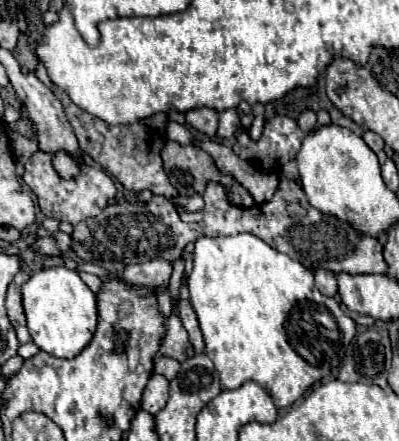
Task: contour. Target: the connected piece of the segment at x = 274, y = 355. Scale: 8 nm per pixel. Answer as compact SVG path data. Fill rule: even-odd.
M255 234L199 238L195 242L193 272L189 276L191 304L199 318L205 338L205 354L213 360L221 384L239 388L245 380L255 380L273 398L277 408L287 408L299 400L305 390L331 374L331 358L345 352L355 336L355 322L339 308L335 298L323 296L313 282L313 272L287 254L277 252Z

